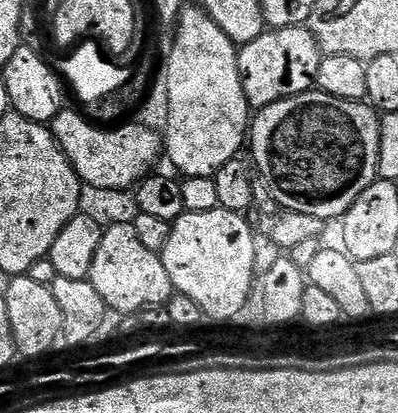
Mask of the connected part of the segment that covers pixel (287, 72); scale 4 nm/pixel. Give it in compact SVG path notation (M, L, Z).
M310 28L264 31L257 39L253 39L253 43L239 49L239 69L243 73L248 101L252 106L262 107L312 92L319 80L319 68L324 56Z

